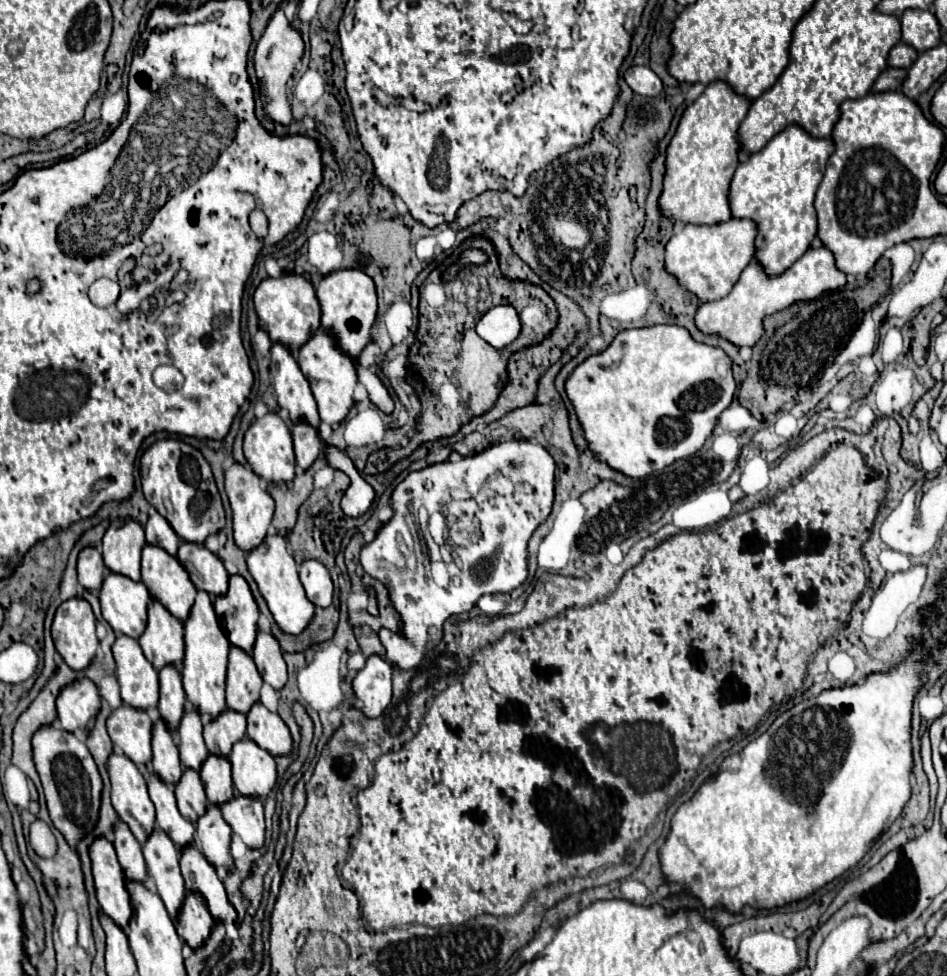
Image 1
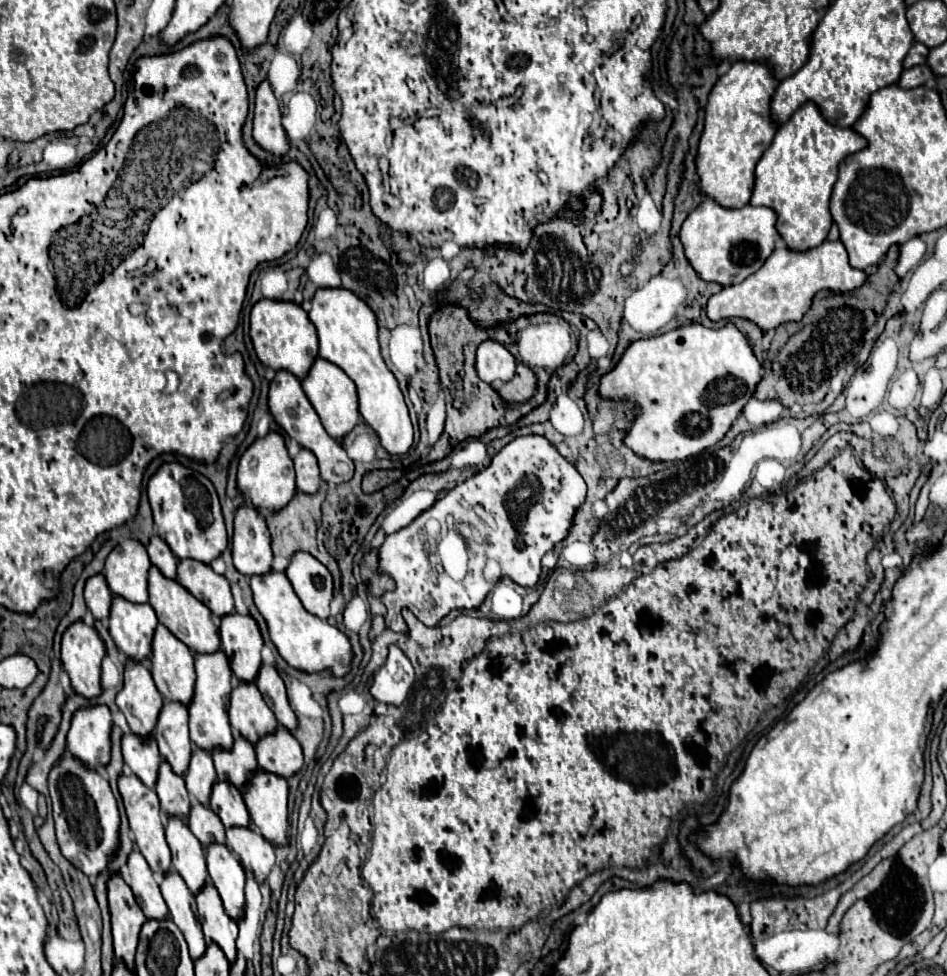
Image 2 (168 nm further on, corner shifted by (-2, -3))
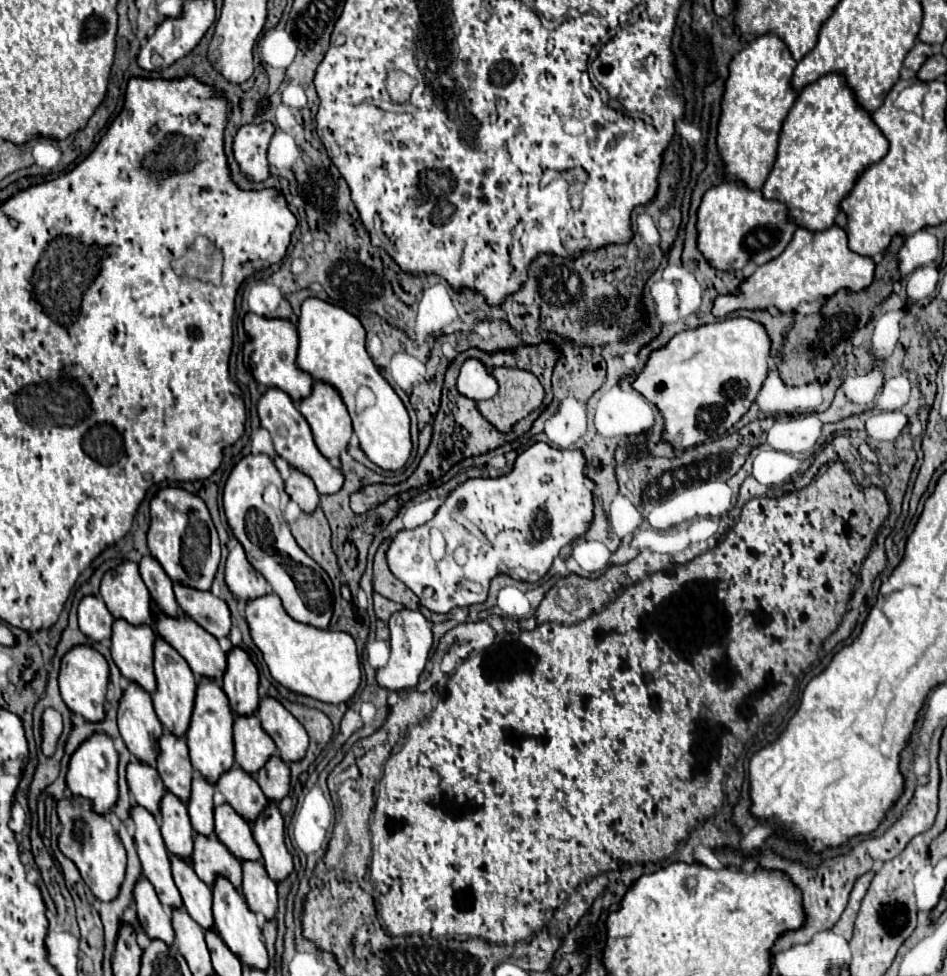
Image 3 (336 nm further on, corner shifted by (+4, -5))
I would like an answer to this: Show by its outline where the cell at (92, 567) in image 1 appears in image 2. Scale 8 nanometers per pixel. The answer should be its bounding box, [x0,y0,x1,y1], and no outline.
[84,575,112,623]

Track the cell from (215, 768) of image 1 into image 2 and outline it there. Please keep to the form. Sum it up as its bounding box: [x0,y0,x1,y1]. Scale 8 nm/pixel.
[210,783,250,827]

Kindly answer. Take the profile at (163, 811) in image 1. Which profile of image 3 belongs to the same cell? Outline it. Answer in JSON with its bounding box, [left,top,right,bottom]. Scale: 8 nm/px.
[170,853,212,929]

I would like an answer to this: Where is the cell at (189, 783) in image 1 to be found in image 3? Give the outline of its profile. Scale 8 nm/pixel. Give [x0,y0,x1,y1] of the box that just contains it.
[192,835,242,889]

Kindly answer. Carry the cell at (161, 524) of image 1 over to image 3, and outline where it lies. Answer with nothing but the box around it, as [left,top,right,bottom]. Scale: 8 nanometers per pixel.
[140,555,182,615]

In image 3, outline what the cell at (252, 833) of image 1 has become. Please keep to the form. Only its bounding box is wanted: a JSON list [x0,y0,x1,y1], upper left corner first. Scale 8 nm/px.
[242,859,276,919]

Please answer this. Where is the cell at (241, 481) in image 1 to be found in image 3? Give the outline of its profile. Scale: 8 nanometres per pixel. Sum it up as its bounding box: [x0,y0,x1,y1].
[226,545,270,603]

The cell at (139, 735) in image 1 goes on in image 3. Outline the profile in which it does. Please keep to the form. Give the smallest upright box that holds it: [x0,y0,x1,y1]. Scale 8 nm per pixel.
[126,759,164,817]

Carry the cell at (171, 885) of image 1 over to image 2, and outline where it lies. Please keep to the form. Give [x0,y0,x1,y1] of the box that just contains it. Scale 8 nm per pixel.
[160,871,206,959]

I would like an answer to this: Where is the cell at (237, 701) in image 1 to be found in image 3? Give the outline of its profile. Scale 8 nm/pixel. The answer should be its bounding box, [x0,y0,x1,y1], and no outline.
[234,713,276,775]

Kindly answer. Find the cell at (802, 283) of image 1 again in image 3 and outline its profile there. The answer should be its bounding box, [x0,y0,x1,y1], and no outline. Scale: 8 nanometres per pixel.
[712,227,874,317]

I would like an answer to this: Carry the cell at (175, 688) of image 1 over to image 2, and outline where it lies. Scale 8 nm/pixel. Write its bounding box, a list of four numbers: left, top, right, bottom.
[154,703,194,777]

